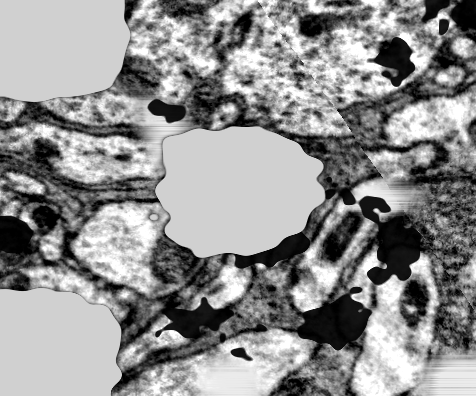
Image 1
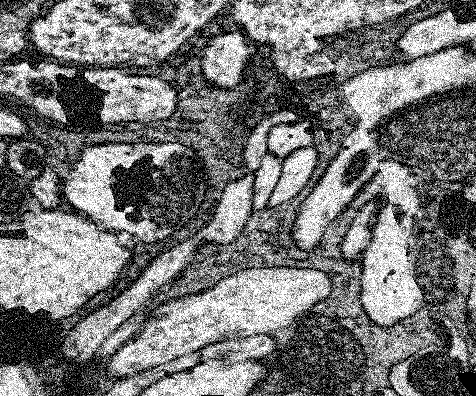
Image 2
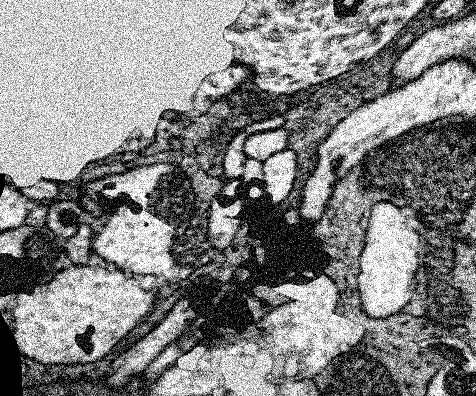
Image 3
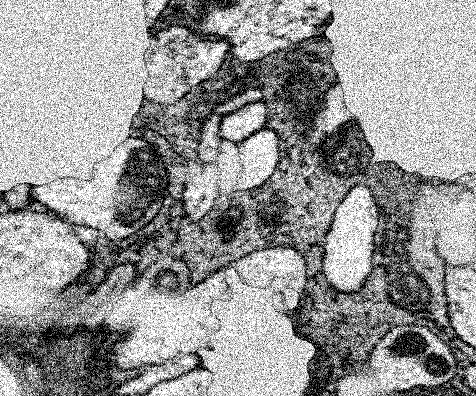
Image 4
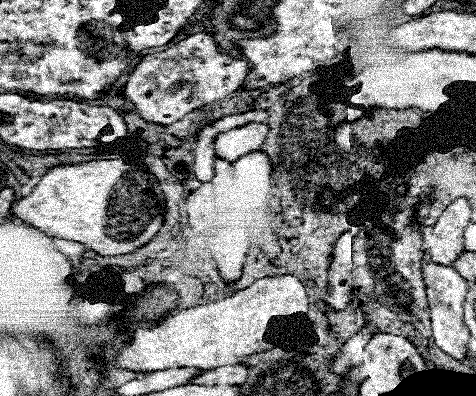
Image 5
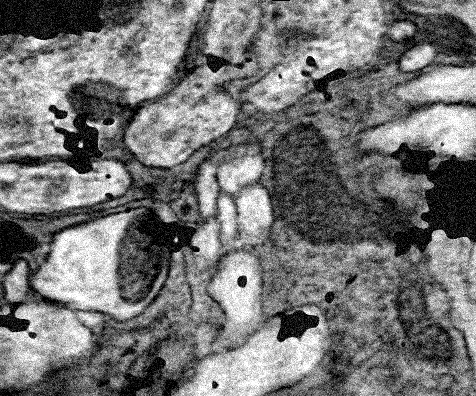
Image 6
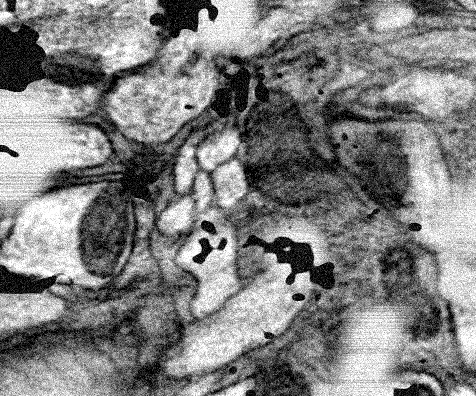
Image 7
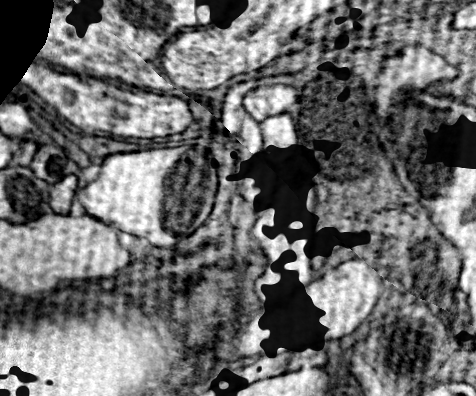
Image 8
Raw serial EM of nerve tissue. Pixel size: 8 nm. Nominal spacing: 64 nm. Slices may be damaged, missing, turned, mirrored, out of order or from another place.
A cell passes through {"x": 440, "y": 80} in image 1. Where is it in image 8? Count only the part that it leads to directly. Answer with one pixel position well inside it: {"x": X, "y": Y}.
{"x": 475, "y": 15}

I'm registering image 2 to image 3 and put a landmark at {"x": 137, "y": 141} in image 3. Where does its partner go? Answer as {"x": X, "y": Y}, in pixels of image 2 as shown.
{"x": 155, "y": 113}

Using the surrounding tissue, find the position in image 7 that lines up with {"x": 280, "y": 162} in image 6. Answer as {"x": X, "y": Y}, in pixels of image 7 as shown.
{"x": 254, "y": 135}

